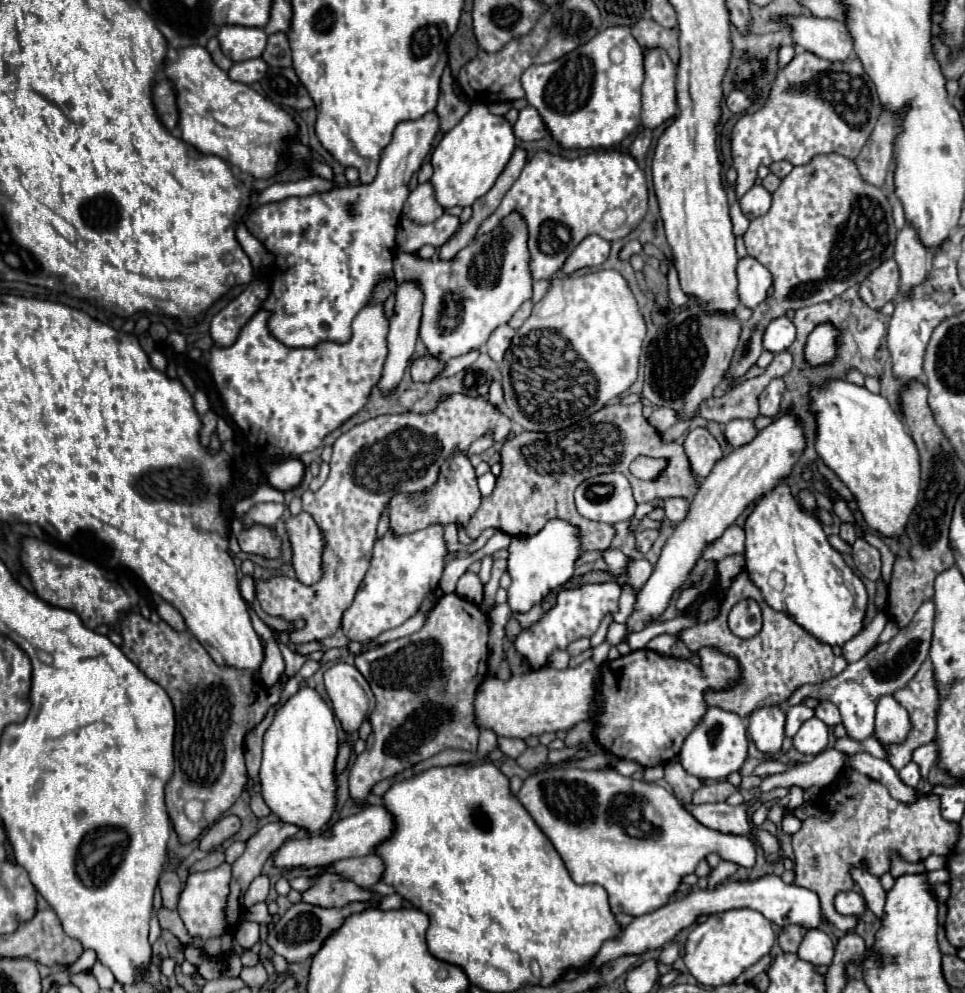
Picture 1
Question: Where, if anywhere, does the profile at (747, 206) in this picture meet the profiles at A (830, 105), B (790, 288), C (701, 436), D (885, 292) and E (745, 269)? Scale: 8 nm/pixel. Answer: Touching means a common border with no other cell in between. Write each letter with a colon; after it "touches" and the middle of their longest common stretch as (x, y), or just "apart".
A: touches (746, 191)
B: touches (768, 209)
C: apart
D: apart
E: apart

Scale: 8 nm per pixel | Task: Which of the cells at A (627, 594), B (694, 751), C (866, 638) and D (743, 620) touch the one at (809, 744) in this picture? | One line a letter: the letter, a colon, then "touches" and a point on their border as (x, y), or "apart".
A: apart
B: apart
C: apart
D: apart

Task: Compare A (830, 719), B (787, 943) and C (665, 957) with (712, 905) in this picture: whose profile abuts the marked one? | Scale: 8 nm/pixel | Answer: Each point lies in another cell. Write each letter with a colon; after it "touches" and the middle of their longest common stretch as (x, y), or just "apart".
A: apart
B: touches (795, 924)
C: touches (665, 945)

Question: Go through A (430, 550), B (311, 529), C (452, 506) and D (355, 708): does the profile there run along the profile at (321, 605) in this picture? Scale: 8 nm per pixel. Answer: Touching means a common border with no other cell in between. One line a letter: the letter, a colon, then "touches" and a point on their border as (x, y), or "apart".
A: touches (360, 584)
B: touches (322, 550)
C: touches (429, 488)
D: apart

